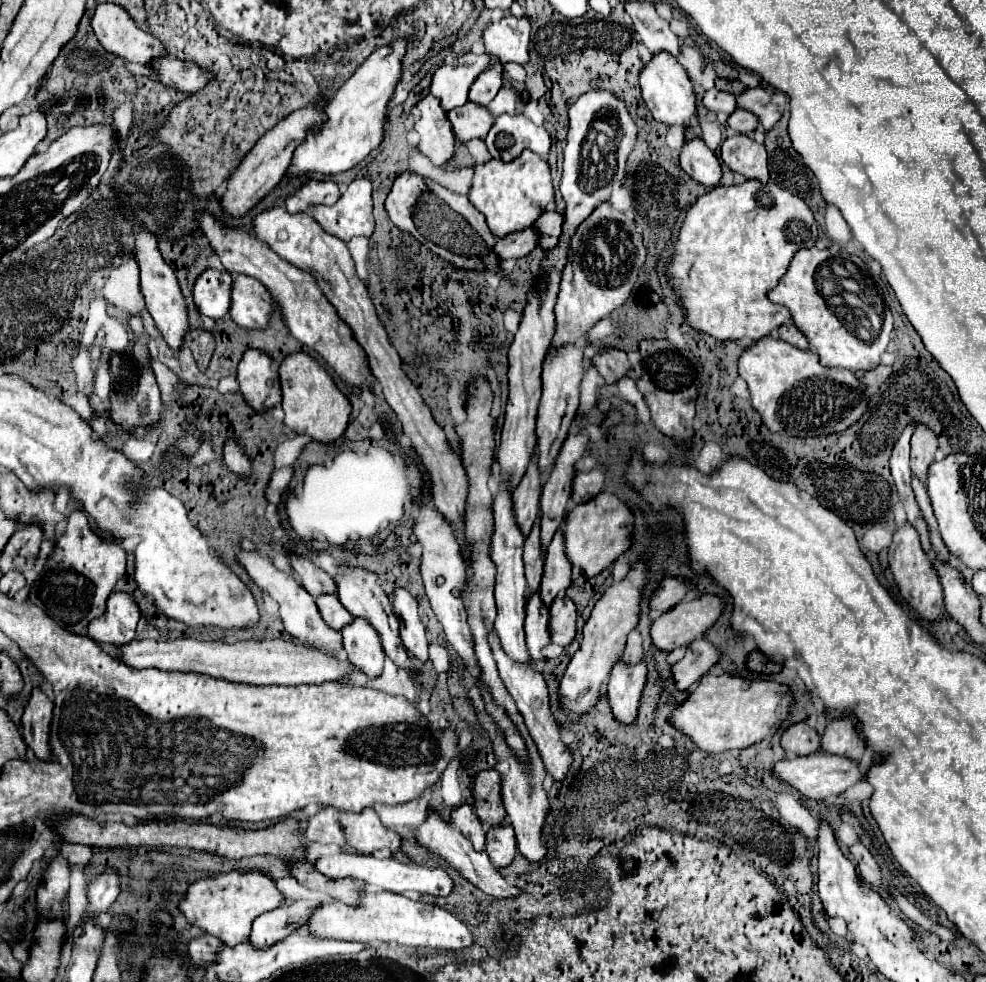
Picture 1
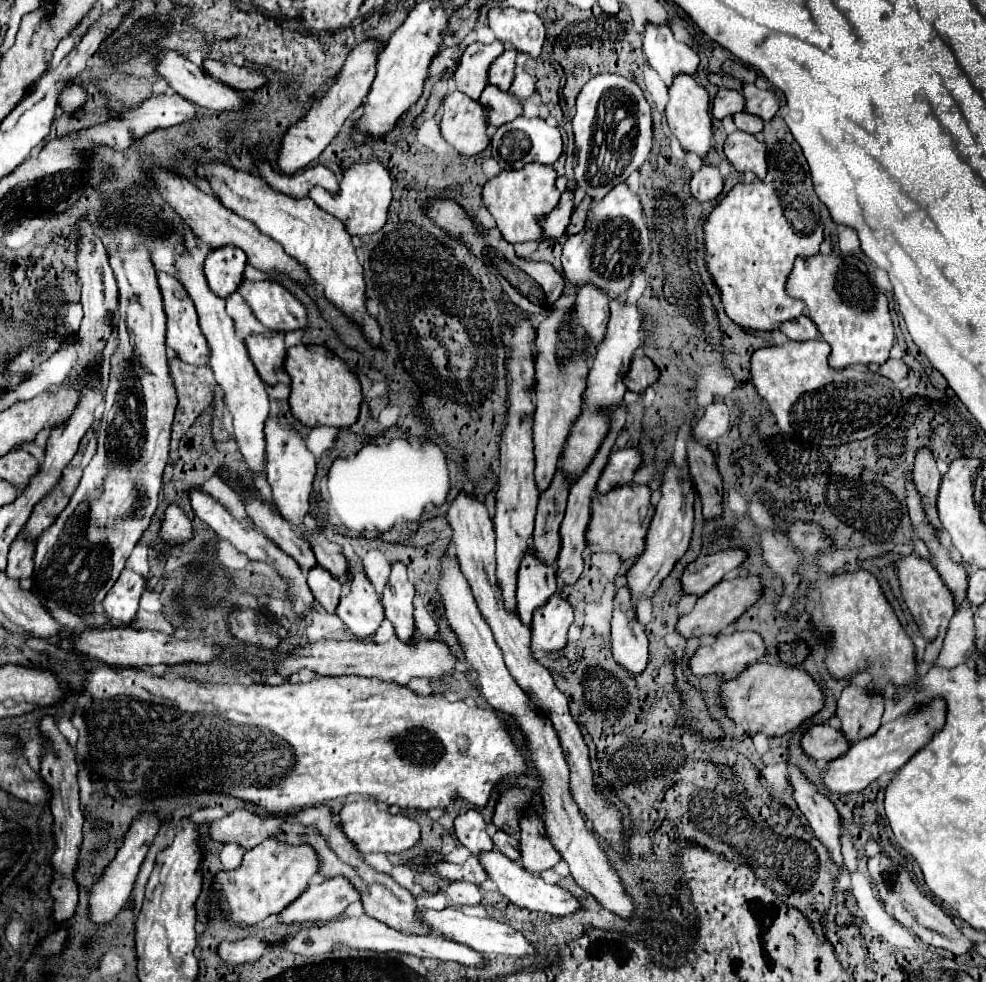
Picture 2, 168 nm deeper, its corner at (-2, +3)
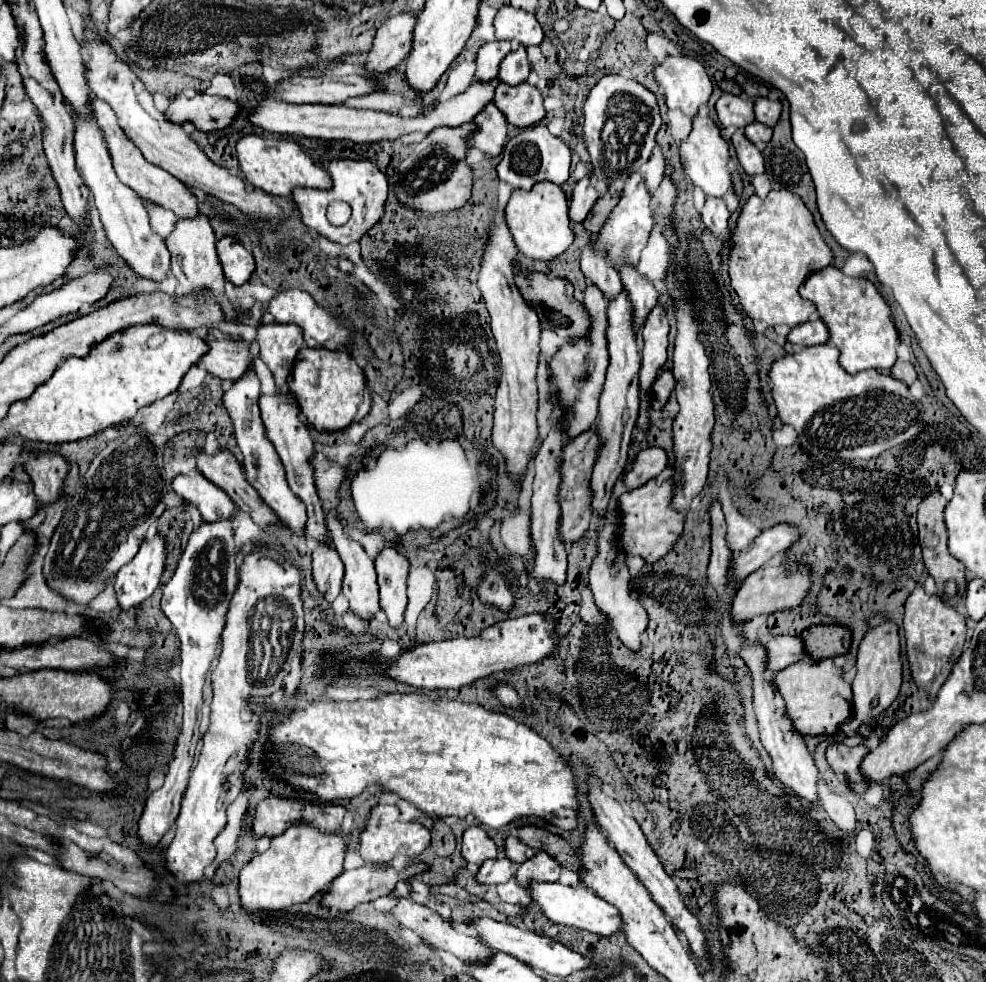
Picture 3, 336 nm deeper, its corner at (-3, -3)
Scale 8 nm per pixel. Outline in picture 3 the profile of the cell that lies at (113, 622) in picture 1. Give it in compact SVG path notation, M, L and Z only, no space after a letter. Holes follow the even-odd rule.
M156 533L150 541L144 539L136 557L116 573L114 587L116 587L116 597L120 601L120 607L130 609L130 607L136 607L138 603L142 603L144 599L148 599L154 593L154 589L158 587L164 567L166 567L166 539L160 533Z

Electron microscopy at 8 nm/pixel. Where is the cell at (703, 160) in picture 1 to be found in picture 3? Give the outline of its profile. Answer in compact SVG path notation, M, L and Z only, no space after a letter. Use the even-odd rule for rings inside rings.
M708 197L706 205L702 209L702 221L716 239L722 239L726 243L732 241L732 231L728 225L728 219L730 219L730 213L726 209L726 203L722 199Z

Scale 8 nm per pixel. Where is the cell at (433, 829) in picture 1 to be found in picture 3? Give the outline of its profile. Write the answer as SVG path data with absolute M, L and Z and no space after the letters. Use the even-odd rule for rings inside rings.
M532 883L530 895L552 923L572 925L572 927L578 927L602 937L612 937L622 931L622 919L620 919L618 909L610 905L608 901L604 901L602 897L594 895L586 887L570 887L562 883Z

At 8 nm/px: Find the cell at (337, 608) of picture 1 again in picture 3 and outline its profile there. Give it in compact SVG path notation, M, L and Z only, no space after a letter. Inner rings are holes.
M322 541L314 549L314 581L318 589L324 593L326 601L334 601L340 593L342 587L342 577L344 577L344 565L332 545L332 541Z

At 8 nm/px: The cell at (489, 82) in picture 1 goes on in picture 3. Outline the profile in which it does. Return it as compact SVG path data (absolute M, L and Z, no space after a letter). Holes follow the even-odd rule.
M520 45L518 49L510 51L504 57L498 77L506 85L518 85L528 79L528 73L530 73L530 63L528 63L528 55L526 55L526 47Z

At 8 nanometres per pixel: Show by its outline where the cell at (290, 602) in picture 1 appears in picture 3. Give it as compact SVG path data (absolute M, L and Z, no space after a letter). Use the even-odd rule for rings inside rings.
M200 473L194 477L190 475L176 475L172 479L172 489L184 497L188 503L196 505L204 521L218 521L234 517L234 503L224 489L218 489L214 483L206 481Z

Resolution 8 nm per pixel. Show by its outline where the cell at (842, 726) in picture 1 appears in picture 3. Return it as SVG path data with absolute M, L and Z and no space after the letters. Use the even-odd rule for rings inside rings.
M886 621L878 627L868 629L860 647L858 647L856 677L852 681L854 717L860 721L874 719L880 711L890 707L890 703L898 697L900 683L902 683L902 659L900 659L898 625L892 621Z

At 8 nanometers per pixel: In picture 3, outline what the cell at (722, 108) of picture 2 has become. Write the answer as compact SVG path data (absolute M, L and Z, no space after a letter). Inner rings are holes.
M724 93L716 103L718 119L724 127L746 127L754 123L754 99L742 99L730 93Z

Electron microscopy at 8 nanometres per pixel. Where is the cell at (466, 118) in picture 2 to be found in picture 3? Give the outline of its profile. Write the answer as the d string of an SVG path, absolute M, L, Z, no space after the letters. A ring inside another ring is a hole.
M490 103L476 117L476 123L478 123L480 131L468 137L470 145L478 147L486 153L500 155L506 145L506 137L508 137L508 121L506 121L506 117L502 117L502 111L494 103Z

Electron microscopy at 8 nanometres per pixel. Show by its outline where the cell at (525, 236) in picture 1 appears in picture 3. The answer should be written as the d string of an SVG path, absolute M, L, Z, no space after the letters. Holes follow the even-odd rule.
M590 177L580 179L574 187L572 201L570 201L570 219L572 219L572 223L584 221L586 215L590 213L590 209L594 207L594 201L598 201L598 191L594 189L592 179Z

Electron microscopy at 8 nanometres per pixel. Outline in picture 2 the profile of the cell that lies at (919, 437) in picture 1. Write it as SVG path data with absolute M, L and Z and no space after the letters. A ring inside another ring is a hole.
M919 447L917 457L915 457L915 467L913 467L913 479L915 479L917 491L923 499L923 507L925 507L929 523L935 529L939 529L935 499L937 499L937 491L939 491L939 483L941 483L941 473L935 465L935 457L929 447Z

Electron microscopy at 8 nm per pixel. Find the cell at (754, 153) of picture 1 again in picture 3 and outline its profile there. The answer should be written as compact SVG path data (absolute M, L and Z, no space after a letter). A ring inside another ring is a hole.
M738 129L734 135L732 135L732 145L736 149L736 155L740 159L740 165L744 167L744 171L748 175L758 175L758 173L764 173L764 157L762 153L756 149L754 143L750 143L744 135L742 129Z

